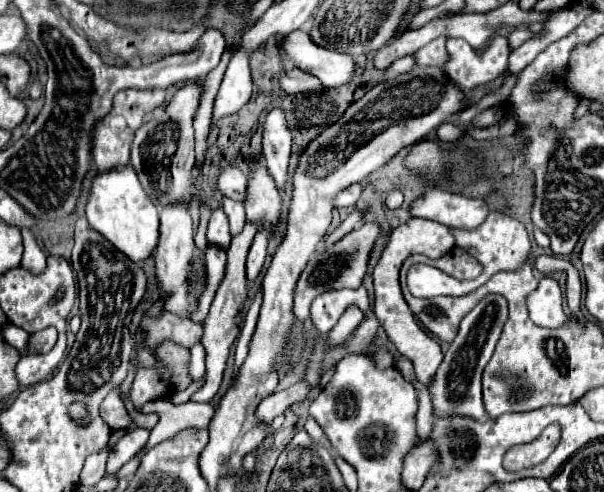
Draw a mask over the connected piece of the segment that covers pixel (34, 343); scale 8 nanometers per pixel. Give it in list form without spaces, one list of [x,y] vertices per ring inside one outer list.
[[[47,327],[43,331],[37,331],[29,335],[29,349],[23,355],[35,355],[35,353],[49,353],[57,341],[57,329]]]

